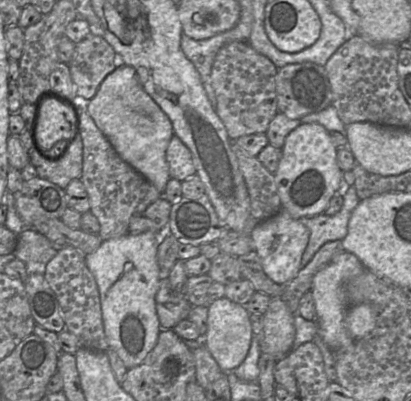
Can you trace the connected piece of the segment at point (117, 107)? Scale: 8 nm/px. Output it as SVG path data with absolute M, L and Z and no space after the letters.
M129 65L117 67L102 81L95 96L81 104L85 105L88 114L119 157L163 194L171 179L166 150L174 130L168 116L142 87L135 68Z

